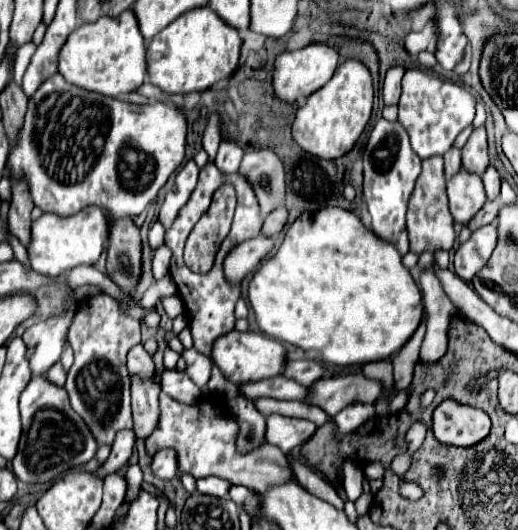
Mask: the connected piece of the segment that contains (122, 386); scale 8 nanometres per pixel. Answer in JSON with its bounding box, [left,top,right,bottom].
[65,295,141,445]

